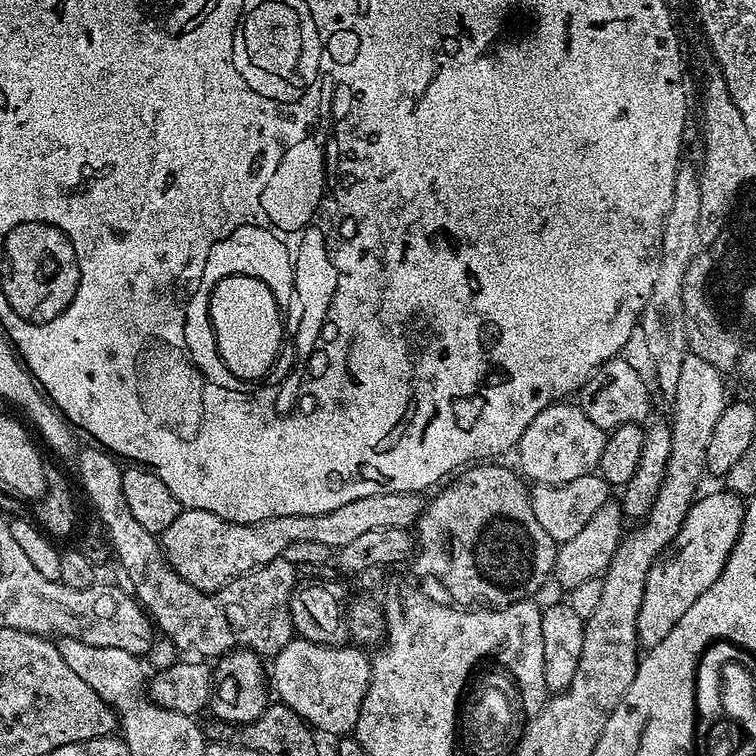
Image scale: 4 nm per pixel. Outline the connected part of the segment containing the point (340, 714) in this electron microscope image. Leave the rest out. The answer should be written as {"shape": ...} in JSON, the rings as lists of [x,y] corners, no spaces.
{"shape":[[[293,638],[282,650],[270,660],[270,684],[278,695],[279,703],[294,710],[304,723],[317,733],[325,732],[328,736],[344,738],[355,729],[358,714],[362,710],[362,702],[366,698],[368,683],[372,677],[372,662],[369,653],[360,646],[333,646],[315,644],[309,640]]]}

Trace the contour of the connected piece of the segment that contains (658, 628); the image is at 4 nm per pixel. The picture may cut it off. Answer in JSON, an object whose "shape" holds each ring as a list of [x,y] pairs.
{"shape":[[[727,490],[703,496],[693,503],[686,514],[672,547],[657,558],[654,566],[650,566],[650,574],[646,574],[646,590],[642,594],[642,608],[638,610],[641,649],[658,646],[658,642],[662,642],[662,638],[678,626],[682,614],[694,606],[694,601],[705,590],[714,586],[718,574],[722,574],[730,558],[730,550],[734,550],[734,542],[738,542],[745,501]]]}

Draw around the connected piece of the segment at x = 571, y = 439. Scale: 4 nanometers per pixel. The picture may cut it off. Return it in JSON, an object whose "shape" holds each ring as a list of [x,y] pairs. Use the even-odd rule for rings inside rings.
{"shape":[[[557,402],[546,406],[542,414],[534,414],[530,426],[526,426],[526,434],[522,434],[515,446],[514,456],[520,459],[519,471],[533,485],[569,484],[599,469],[605,429],[594,426],[579,403],[568,403],[572,402]]]}

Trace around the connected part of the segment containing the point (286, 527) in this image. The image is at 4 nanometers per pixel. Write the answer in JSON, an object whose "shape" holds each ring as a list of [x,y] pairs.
{"shape":[[[419,492],[374,494],[370,498],[358,498],[358,502],[346,502],[346,506],[330,510],[330,514],[270,518],[257,524],[235,524],[206,510],[184,508],[162,533],[162,551],[168,567],[199,592],[211,594],[225,588],[234,578],[247,576],[263,564],[281,559],[290,542],[322,542],[322,546],[338,550],[370,530],[411,529],[420,519],[425,503],[425,497]]]}

